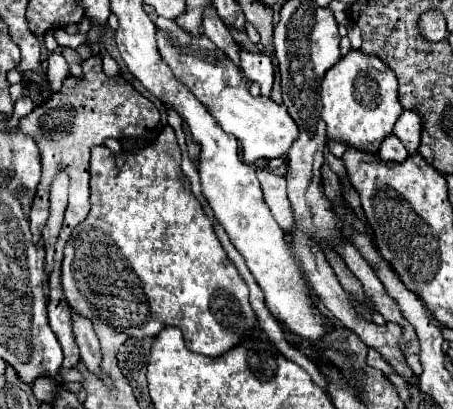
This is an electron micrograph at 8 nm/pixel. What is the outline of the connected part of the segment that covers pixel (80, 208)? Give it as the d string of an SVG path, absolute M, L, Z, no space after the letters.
M92 55L82 61L82 77L68 75L68 79L62 83L60 93L52 93L42 105L38 105L34 111L30 111L24 119L20 119L20 129L30 135L42 155L42 181L38 183L34 203L30 209L30 229L34 235L34 241L40 239L40 233L44 229L44 223L48 219L48 187L54 179L54 175L62 169L70 175L70 195L68 195L68 207L64 211L64 221L58 233L56 241L56 253L54 253L54 271L50 275L50 301L48 301L48 319L50 327L56 333L62 349L64 349L64 367L74 367L80 359L78 347L72 337L72 321L70 321L70 307L64 299L62 283L60 283L60 265L62 265L62 251L64 245L72 233L72 229L86 219L90 211L90 187L88 187L88 159L90 149L94 145L104 145L104 139L114 137L120 139L129 137L133 139L147 139L149 134L158 125L160 113L152 101L132 89L128 81L122 77L106 77L102 71L102 55Z

